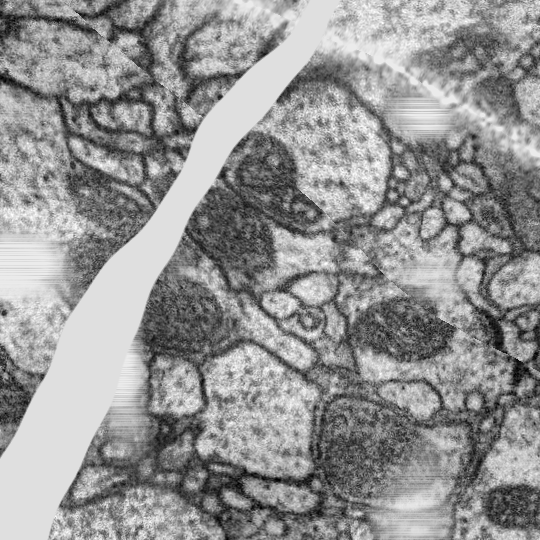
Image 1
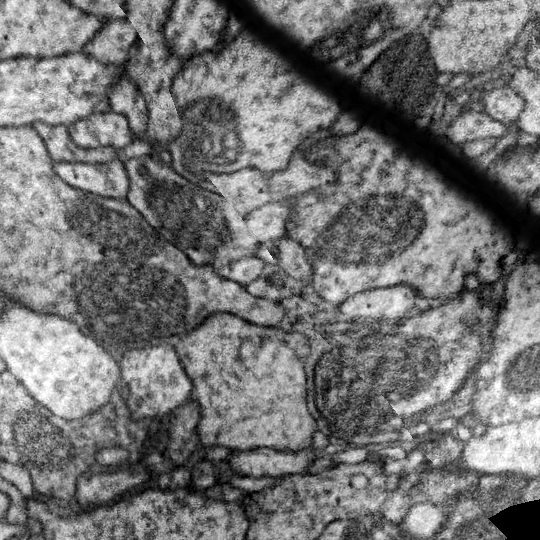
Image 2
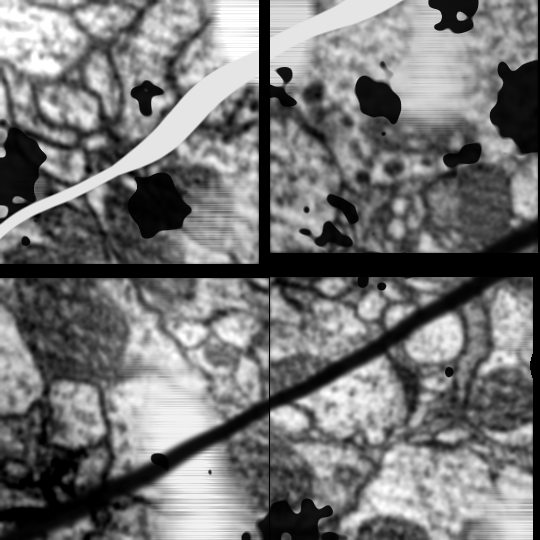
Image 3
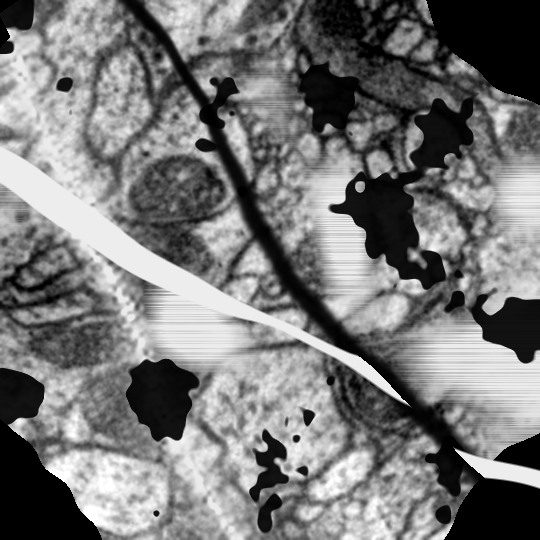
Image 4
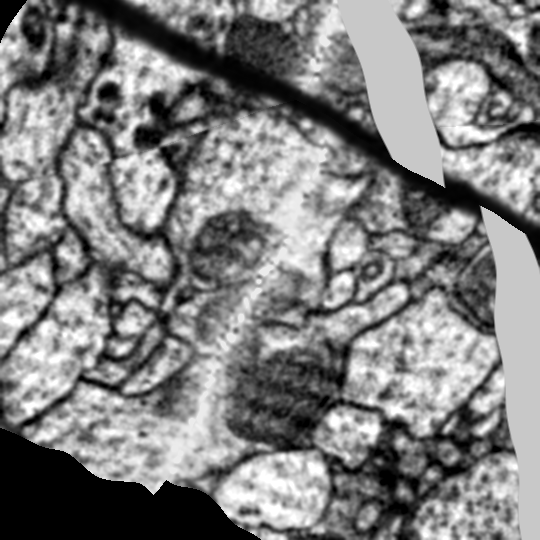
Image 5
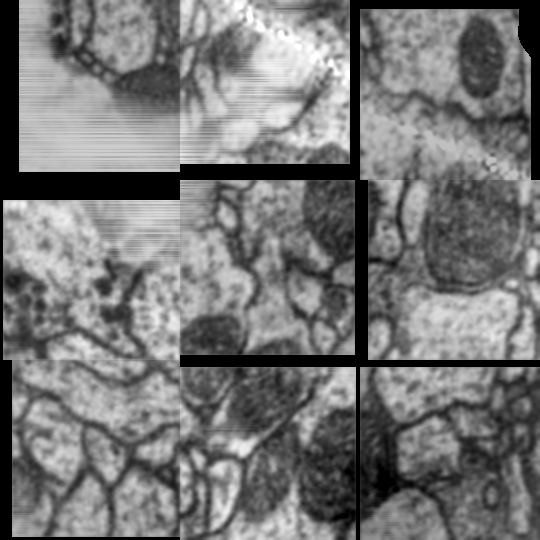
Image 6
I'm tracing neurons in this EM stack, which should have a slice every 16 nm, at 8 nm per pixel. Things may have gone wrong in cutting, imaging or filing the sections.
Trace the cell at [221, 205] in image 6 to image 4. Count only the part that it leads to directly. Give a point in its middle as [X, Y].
[267, 182]

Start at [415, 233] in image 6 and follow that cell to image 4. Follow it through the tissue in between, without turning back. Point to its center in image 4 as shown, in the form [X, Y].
[388, 312]

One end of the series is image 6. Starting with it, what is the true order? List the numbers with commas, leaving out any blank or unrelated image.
6, 3, 2, 5, 1, 4

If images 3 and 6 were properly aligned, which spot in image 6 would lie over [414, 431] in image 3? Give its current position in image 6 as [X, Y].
[366, 71]

